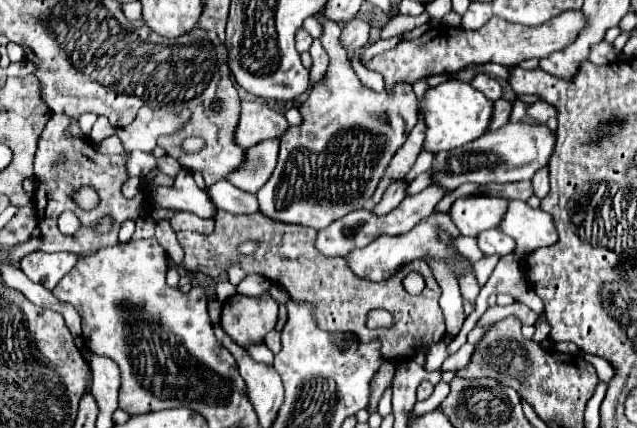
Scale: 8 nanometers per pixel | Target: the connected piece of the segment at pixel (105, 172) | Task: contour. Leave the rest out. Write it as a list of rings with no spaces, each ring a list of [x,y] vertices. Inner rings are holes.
[[[52,114],[52,118],[48,120],[40,142],[38,142],[38,150],[36,150],[36,160],[34,160],[34,178],[36,180],[36,192],[34,192],[34,206],[38,212],[38,230],[40,230],[40,238],[42,244],[38,250],[42,252],[58,252],[58,250],[68,250],[74,254],[90,254],[96,252],[100,248],[104,248],[106,244],[102,242],[100,236],[96,236],[88,224],[94,222],[96,218],[100,218],[102,214],[108,214],[114,218],[114,230],[108,236],[118,236],[120,226],[126,220],[140,220],[146,218],[146,212],[150,210],[150,202],[148,202],[148,194],[144,190],[140,190],[134,198],[124,198],[122,196],[122,186],[128,180],[128,170],[126,170],[126,162],[130,158],[130,152],[122,152],[122,154],[102,154],[94,148],[94,144],[88,138],[82,136],[74,136],[68,132],[70,126],[70,118],[66,114]],[[78,184],[94,184],[98,188],[98,194],[102,196],[102,204],[98,208],[94,208],[94,212],[82,212],[82,210],[74,210],[78,220],[82,222],[82,228],[68,240],[64,238],[64,234],[58,230],[58,216],[64,210],[70,210],[70,188],[76,188]]]

